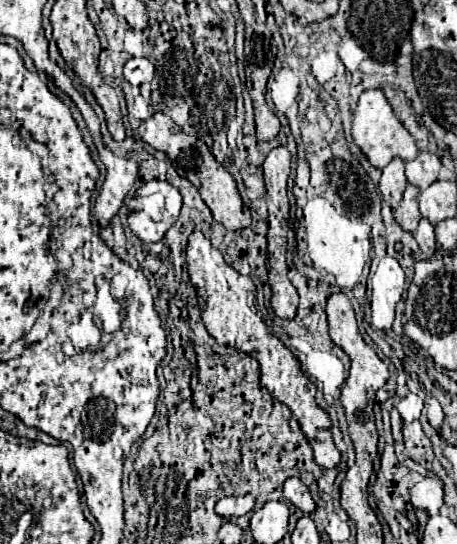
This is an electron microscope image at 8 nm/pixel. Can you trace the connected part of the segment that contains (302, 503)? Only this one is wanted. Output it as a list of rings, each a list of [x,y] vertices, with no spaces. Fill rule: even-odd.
[[[287,478],[285,480],[285,486],[283,486],[283,496],[293,504],[297,506],[301,512],[305,514],[311,514],[315,510],[315,502],[309,494],[309,488],[299,480],[299,478]]]

